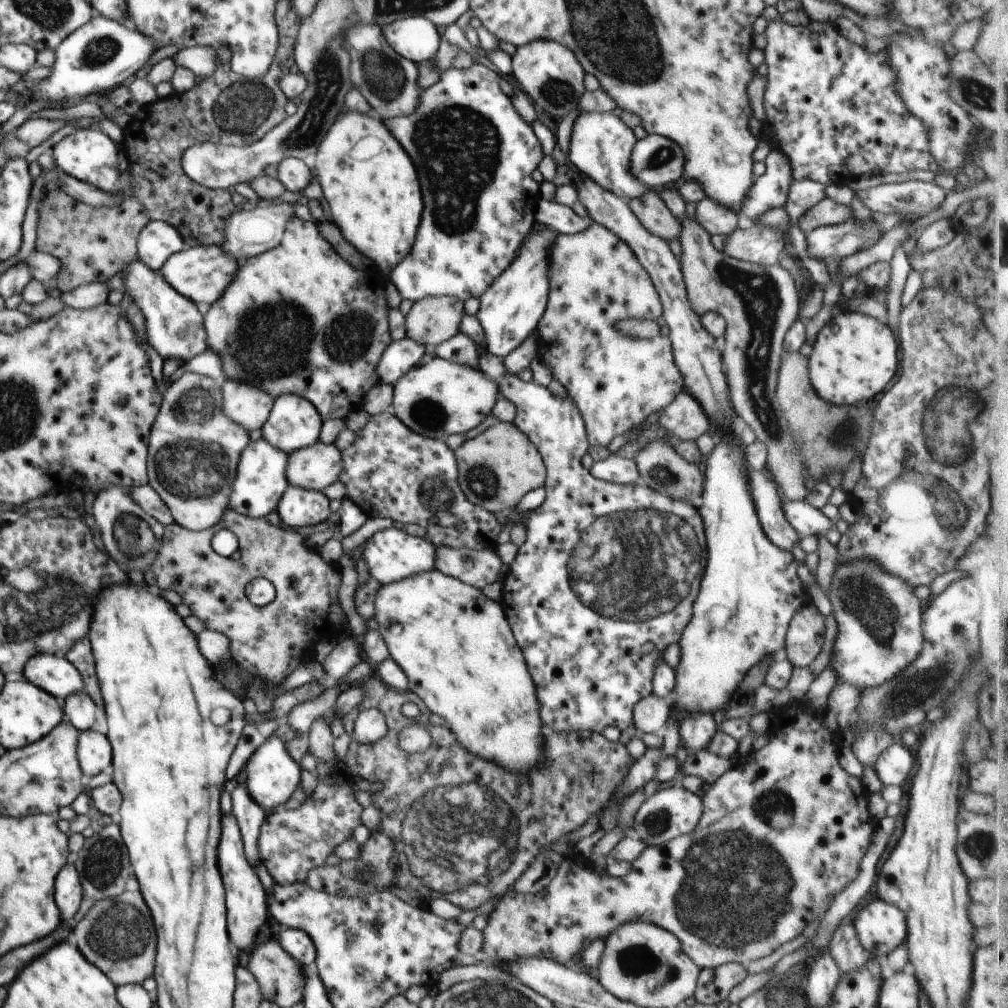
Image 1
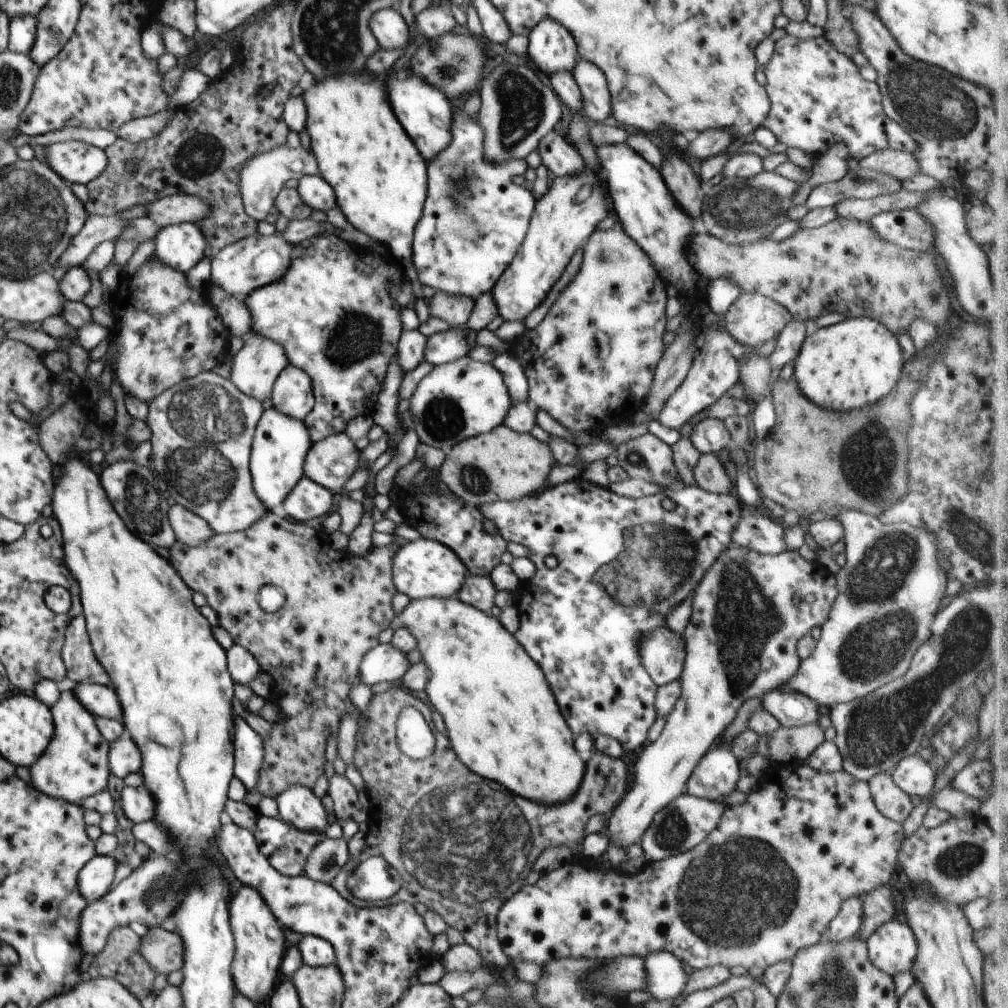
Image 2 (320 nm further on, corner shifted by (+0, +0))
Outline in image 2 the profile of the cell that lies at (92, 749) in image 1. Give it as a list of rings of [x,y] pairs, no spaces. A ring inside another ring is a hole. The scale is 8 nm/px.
[[[126,730],[110,744],[109,769],[118,778],[126,778],[132,772],[138,772],[142,766],[142,756],[138,746],[134,746],[131,734]]]

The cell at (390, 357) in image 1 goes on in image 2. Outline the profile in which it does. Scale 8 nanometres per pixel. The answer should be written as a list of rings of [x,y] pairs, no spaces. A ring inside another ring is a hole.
[[[451,327],[429,336],[425,360],[443,365],[464,357],[476,346],[477,332],[464,327]]]

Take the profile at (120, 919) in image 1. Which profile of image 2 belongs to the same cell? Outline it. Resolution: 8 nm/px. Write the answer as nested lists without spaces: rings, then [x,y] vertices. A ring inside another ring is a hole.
[[[148,927],[148,933],[143,936],[143,941],[139,947],[139,953],[153,966],[159,974],[170,974],[175,970],[181,969],[184,962],[184,946],[182,946],[182,939],[178,934],[168,932],[162,927]]]

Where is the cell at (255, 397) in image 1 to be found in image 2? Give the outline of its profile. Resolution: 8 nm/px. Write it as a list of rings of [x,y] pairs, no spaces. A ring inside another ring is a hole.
[[[252,332],[246,340],[244,339],[242,348],[234,354],[231,375],[228,379],[238,390],[262,402],[266,398],[271,398],[275,380],[288,365],[289,360],[282,345],[275,343],[271,338]]]

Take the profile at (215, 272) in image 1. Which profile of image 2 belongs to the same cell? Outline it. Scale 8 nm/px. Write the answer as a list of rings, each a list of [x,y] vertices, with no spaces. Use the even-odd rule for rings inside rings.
[[[278,232],[272,235],[254,234],[233,242],[214,253],[211,263],[212,285],[221,286],[239,301],[256,289],[280,280],[290,268],[293,244]]]

